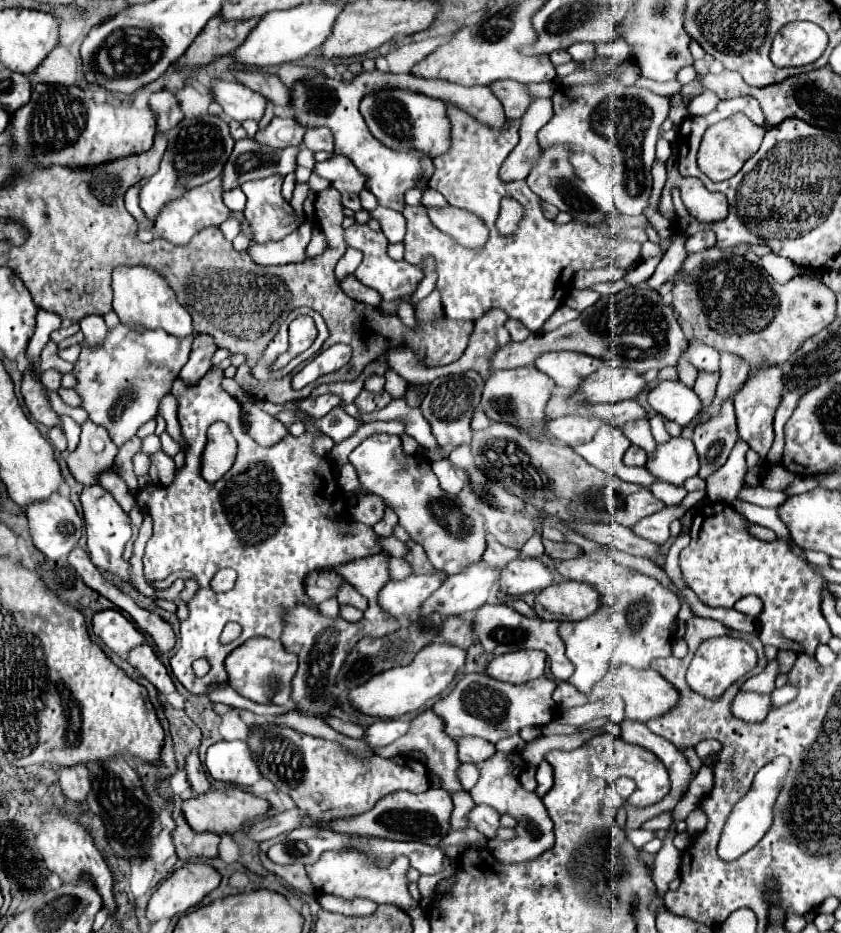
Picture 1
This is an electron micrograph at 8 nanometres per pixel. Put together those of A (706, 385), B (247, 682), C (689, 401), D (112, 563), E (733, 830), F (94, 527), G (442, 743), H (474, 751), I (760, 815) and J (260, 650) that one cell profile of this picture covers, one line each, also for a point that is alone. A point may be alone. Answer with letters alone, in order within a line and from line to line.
A
B J
C
D F
E I
G
H

